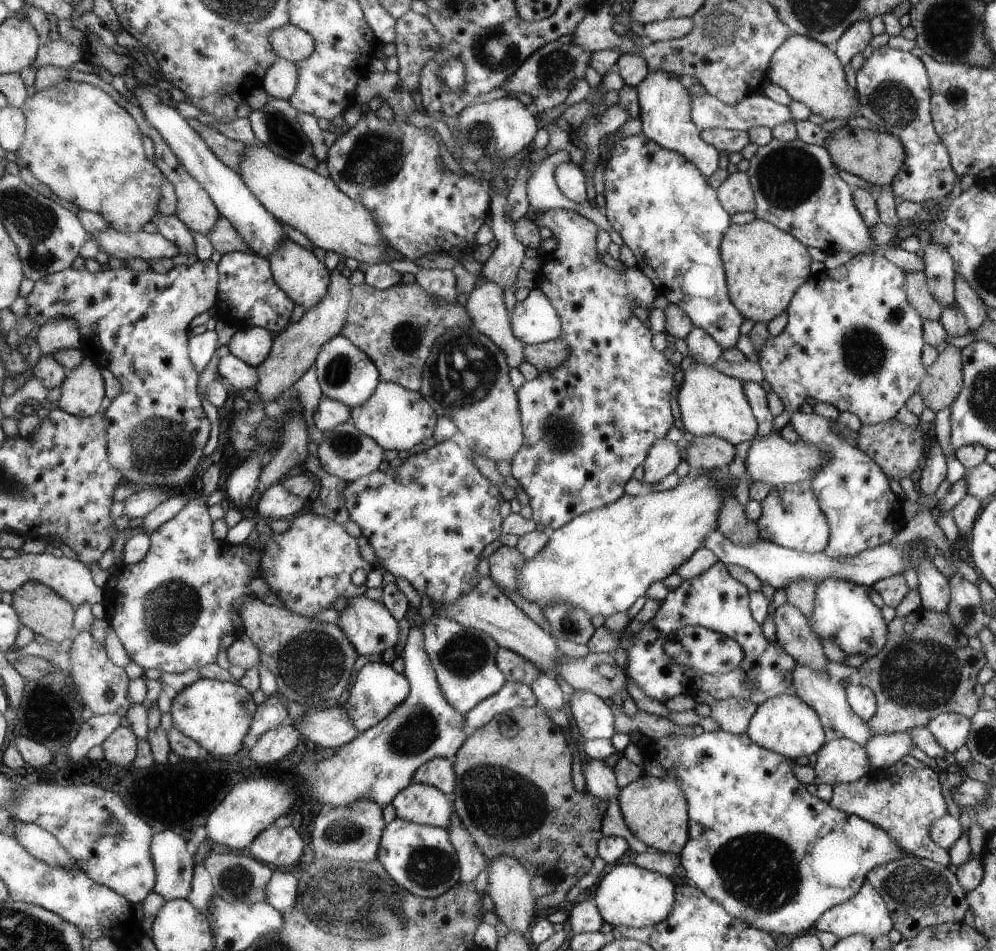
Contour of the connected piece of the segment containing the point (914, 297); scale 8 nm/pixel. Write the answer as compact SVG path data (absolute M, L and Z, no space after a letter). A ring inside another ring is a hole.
M914 270L914 272L907 273L906 291L911 304L919 311L923 320L940 320L943 307L932 296L924 271Z

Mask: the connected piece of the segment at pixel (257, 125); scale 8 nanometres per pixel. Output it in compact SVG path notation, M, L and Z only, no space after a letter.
M268 97L262 108L250 112L248 120L250 120L255 137L262 146L271 148L272 152L275 152L278 156L283 156L286 160L293 160L296 164L315 169L319 160L314 156L312 143L304 134L300 122L298 122L298 113L299 111L290 104L290 101Z

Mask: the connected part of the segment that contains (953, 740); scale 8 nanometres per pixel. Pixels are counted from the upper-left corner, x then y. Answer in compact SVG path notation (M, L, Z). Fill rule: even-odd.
M944 713L932 719L927 727L942 744L942 748L953 753L968 742L971 722L969 718L959 714Z

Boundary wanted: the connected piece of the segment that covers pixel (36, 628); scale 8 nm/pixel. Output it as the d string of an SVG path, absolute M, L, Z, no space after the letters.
M36 581L24 583L19 591L13 593L13 605L18 610L24 626L30 628L34 634L41 634L47 641L60 643L76 635L73 626L75 605L45 584Z

